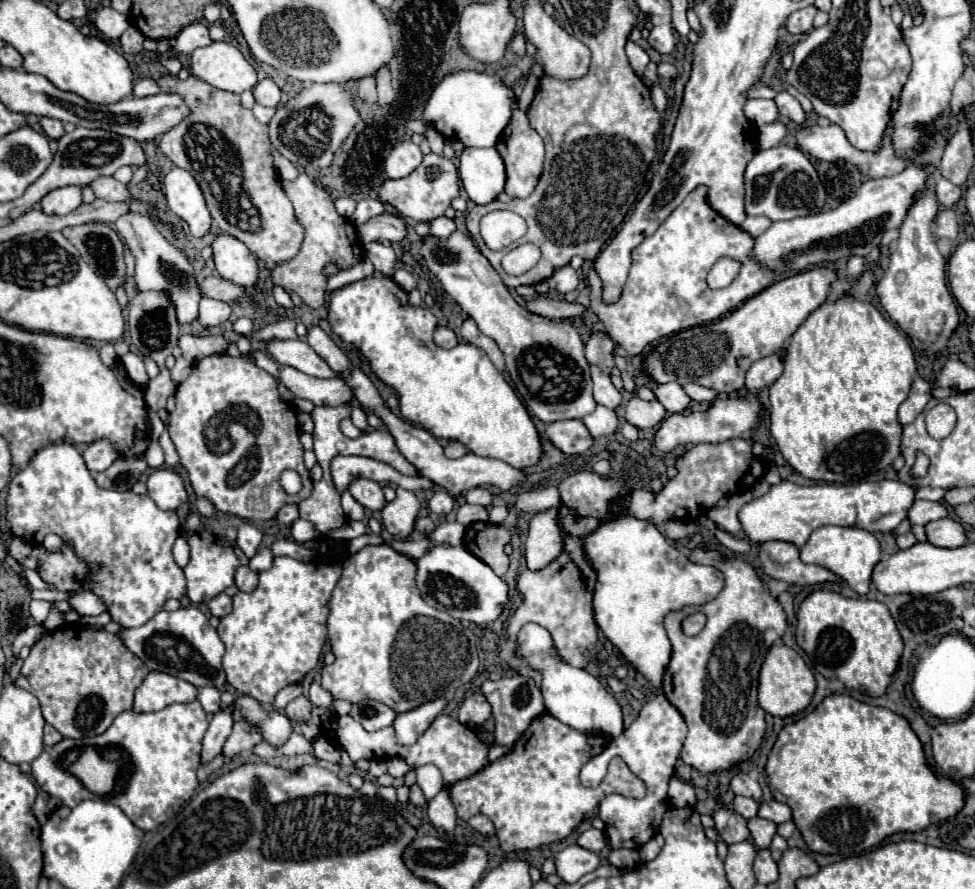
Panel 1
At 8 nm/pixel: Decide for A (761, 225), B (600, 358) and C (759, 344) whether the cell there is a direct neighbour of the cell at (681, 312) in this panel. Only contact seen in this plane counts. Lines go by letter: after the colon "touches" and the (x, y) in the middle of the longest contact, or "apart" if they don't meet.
A: touches (747, 232)
B: touches (610, 337)
C: touches (724, 316)

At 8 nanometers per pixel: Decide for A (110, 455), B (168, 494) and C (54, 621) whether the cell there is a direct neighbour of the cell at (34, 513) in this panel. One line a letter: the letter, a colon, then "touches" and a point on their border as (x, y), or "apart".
A: touches (85, 462)
B: touches (159, 506)
C: apart

